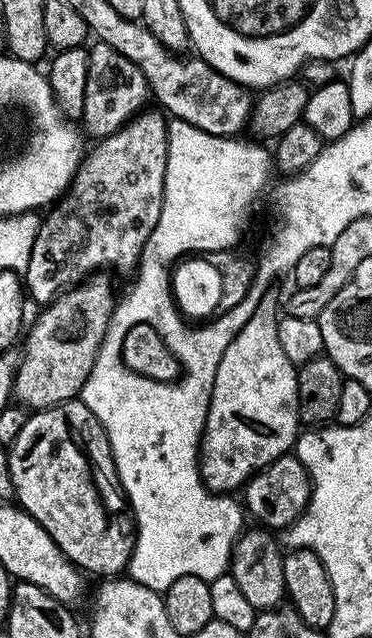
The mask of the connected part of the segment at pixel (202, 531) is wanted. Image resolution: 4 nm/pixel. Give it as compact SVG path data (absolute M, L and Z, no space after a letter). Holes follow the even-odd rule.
M171 118L167 124L167 163L165 164L165 188L163 189L163 207L161 208L161 220L157 220L157 228L153 228L153 232L149 236L149 240L143 249L143 255L139 257L139 265L137 273L134 275L135 287L128 292L127 298L120 297L114 312L111 314L111 327L107 329L107 335L103 338L103 343L99 349L99 355L95 361L93 372L89 372L89 376L85 380L81 391L81 400L89 408L89 412L93 412L93 416L97 416L97 420L101 420L101 424L105 428L105 432L109 436L109 444L111 445L111 458L115 462L115 467L119 473L119 483L123 485L123 493L127 496L129 509L135 520L135 547L131 553L131 562L127 565L126 573L142 586L148 586L151 590L165 592L169 588L169 584L173 584L173 580L181 580L181 576L201 576L205 579L216 578L222 574L228 573L229 563L231 560L231 549L235 546L235 542L239 539L239 535L245 529L245 510L242 505L239 506L234 502L234 497L228 496L223 492L208 490L207 485L203 482L202 476L199 474L199 443L203 440L203 425L207 419L209 412L209 404L211 403L211 393L213 392L213 380L217 376L217 364L221 364L221 356L225 356L225 348L229 348L231 341L237 336L237 332L241 332L241 328L245 328L245 324L249 320L249 316L253 316L253 310L263 301L262 297L270 286L276 285L277 279L275 274L283 274L294 271L297 260L301 260L299 255L299 236L297 236L297 228L291 228L287 222L289 218L293 218L291 214L292 206L287 204L289 196L293 196L293 190L287 188L287 180L280 181L278 184L271 175L271 166L273 170L273 154L269 149L266 150L258 141L255 142L239 142L238 137L222 138L221 136L213 136L209 132L201 132L201 128L193 128L193 124L185 124L185 120L177 120ZM227 242L251 242L251 254L247 254L247 250L243 250L243 254L239 254L239 262L243 262L243 258L247 258L247 262L251 262L251 266L255 266L255 262L259 262L259 278L255 278L254 284L251 285L251 294L247 294L247 302L241 303L236 310L231 310L231 314L227 314L227 318L219 318L219 322L215 322L215 326L207 326L207 330L187 330L187 326L183 326L183 322L179 322L179 318L175 318L175 310L171 310L171 302L167 302L167 262L171 262L171 258L175 258L175 254L179 254L179 250L196 250L198 246L204 249L212 250L218 246L227 246ZM147 318L147 322L155 322L155 326L159 326L159 330L163 330L167 342L177 344L182 350L185 360L187 361L187 382L179 382L179 386L155 386L155 382L146 382L143 378L135 378L135 374L127 374L127 370L123 370L123 366L119 366L119 338L123 338L123 330L125 324L135 322Z

